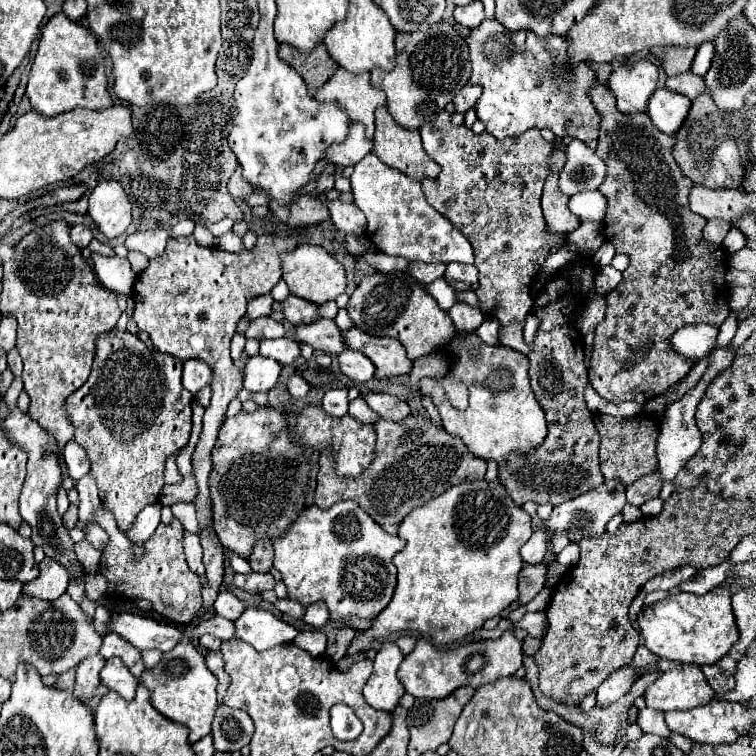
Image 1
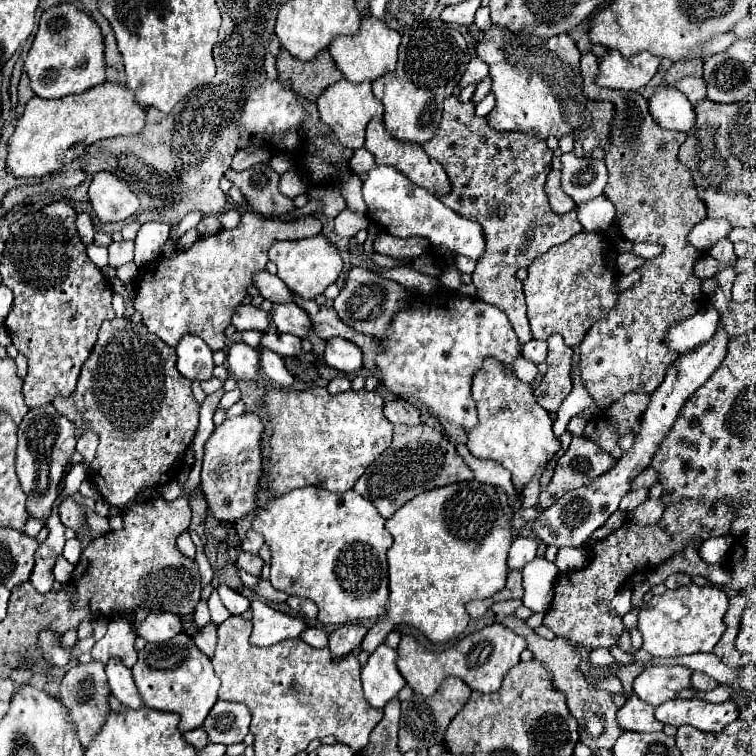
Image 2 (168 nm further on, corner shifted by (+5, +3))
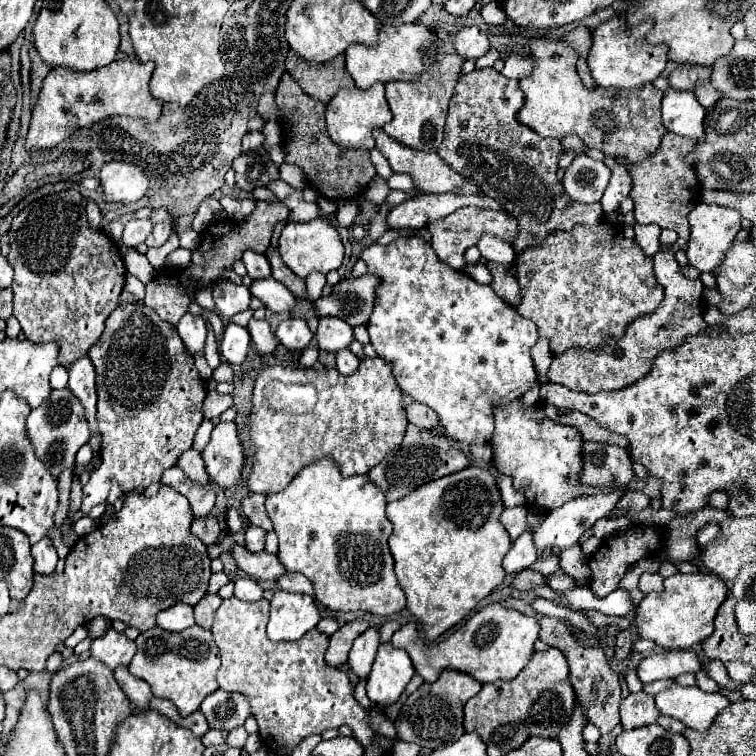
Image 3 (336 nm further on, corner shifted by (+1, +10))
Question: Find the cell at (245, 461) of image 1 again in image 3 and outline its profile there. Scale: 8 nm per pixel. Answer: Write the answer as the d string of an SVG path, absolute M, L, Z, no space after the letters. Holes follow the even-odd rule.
M235 422L217 424L201 456L205 460L205 468L211 482L219 484L221 488L237 486L241 482L241 468L245 458Z

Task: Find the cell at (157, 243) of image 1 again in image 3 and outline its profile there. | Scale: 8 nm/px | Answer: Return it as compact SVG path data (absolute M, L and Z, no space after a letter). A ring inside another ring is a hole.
M169 220L159 222L159 224L155 224L153 232L147 236L145 244L147 244L149 248L153 248L153 246L163 246L163 244L167 242L169 234L171 234L171 222L169 222Z

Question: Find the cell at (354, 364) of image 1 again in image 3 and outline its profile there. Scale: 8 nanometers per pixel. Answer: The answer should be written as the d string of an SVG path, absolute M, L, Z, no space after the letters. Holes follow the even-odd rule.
M325 316L319 318L319 328L315 338L321 350L337 352L341 348L347 348L355 336L353 336L353 328L345 324L345 320L339 320L335 316Z

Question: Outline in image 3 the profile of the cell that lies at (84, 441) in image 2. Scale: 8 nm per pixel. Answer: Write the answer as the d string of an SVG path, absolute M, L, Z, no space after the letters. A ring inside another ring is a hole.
M83 356L75 360L69 368L69 382L67 388L75 390L81 404L85 404L85 410L89 412L89 424L91 434L97 434L97 422L95 422L95 408L97 408L97 390L95 390L95 368L89 360L89 356Z

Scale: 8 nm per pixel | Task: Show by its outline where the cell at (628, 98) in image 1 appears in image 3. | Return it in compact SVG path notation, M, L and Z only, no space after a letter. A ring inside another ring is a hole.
M617 16L609 18L601 26L591 32L591 50L587 64L591 68L591 76L601 90L639 90L647 82L653 82L667 64L667 44L653 46L647 42L647 32L653 28L653 20L647 18L637 26L623 26Z

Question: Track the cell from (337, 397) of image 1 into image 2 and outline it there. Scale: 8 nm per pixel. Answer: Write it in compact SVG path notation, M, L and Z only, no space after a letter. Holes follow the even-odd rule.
M337 377L337 379L333 379L333 381L327 385L327 391L329 391L329 395L339 395L339 393L349 391L349 387L351 387L351 379L347 379L347 377Z

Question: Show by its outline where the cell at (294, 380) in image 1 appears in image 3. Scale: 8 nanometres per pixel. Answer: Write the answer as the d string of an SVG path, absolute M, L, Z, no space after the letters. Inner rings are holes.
M251 318L247 324L247 330L249 330L249 334L251 334L251 338L253 338L253 342L261 354L271 354L277 348L279 342L277 342L275 334L271 332L267 320Z

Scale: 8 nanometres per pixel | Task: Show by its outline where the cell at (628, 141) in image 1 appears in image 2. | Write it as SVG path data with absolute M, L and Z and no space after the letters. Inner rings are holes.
M591 53L583 55L581 57L583 93L593 101L611 101L613 107L615 107L609 141L603 147L605 163L607 163L607 169L609 169L609 181L605 185L605 197L617 207L613 227L619 231L621 237L625 237L631 243L657 243L657 245L663 247L663 253L659 257L647 259L639 267L641 279L633 287L629 287L627 291L623 291L619 295L617 305L609 311L609 315L595 321L591 325L591 329L587 331L585 339L581 341L581 355L579 355L581 377L583 377L583 383L589 391L589 395L597 403L615 403L625 393L653 393L661 385L669 365L677 359L677 353L673 353L665 347L663 333L671 325L675 325L675 323L679 323L687 317L693 317L695 313L705 309L707 303L709 303L709 297L701 291L703 279L697 277L695 271L693 271L695 263L705 253L699 251L697 247L693 247L687 239L689 231L697 223L701 223L707 217L707 213L705 213L705 205L695 195L695 185L691 181L689 171L685 171L685 167L681 167L681 163L677 159L677 151L679 151L679 147L681 147L681 143L685 141L687 135L681 133L681 131L659 129L657 123L653 123L653 117L649 115L647 101L639 93L603 89L595 81L597 73L599 73L597 57L591 55Z

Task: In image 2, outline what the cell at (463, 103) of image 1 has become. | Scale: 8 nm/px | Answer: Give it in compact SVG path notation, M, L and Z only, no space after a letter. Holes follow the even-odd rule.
M473 57L471 63L469 63L469 67L467 67L467 71L465 71L465 75L463 75L463 79L459 81L459 87L465 89L471 83L481 83L487 77L487 71L489 71L487 65L481 63L481 59Z

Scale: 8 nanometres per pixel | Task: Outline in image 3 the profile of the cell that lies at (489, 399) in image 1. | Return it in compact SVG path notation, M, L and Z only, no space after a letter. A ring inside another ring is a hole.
M521 400L513 402L511 406L505 408L495 408L495 422L497 430L491 436L491 446L493 446L493 462L495 468L501 474L507 474L513 478L513 486L525 496L525 502L531 508L541 508L541 510L555 510L563 506L565 502L577 498L577 496L587 496L587 494L609 494L611 488L593 488L587 484L581 484L581 470L583 470L583 436L577 428L565 426L565 424L555 424L549 420L541 406L533 406L529 410L521 410Z

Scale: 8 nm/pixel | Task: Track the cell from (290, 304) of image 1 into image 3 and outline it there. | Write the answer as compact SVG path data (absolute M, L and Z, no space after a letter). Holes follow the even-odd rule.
M245 250L243 252L243 264L247 268L247 274L251 278L267 278L271 276L271 268L269 268L269 262L265 260L263 254L255 252L255 250Z

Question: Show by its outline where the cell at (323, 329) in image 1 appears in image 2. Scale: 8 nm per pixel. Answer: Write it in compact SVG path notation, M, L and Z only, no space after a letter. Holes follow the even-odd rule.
M273 303L273 323L279 333L291 333L299 339L305 339L313 329L309 313L295 303Z

